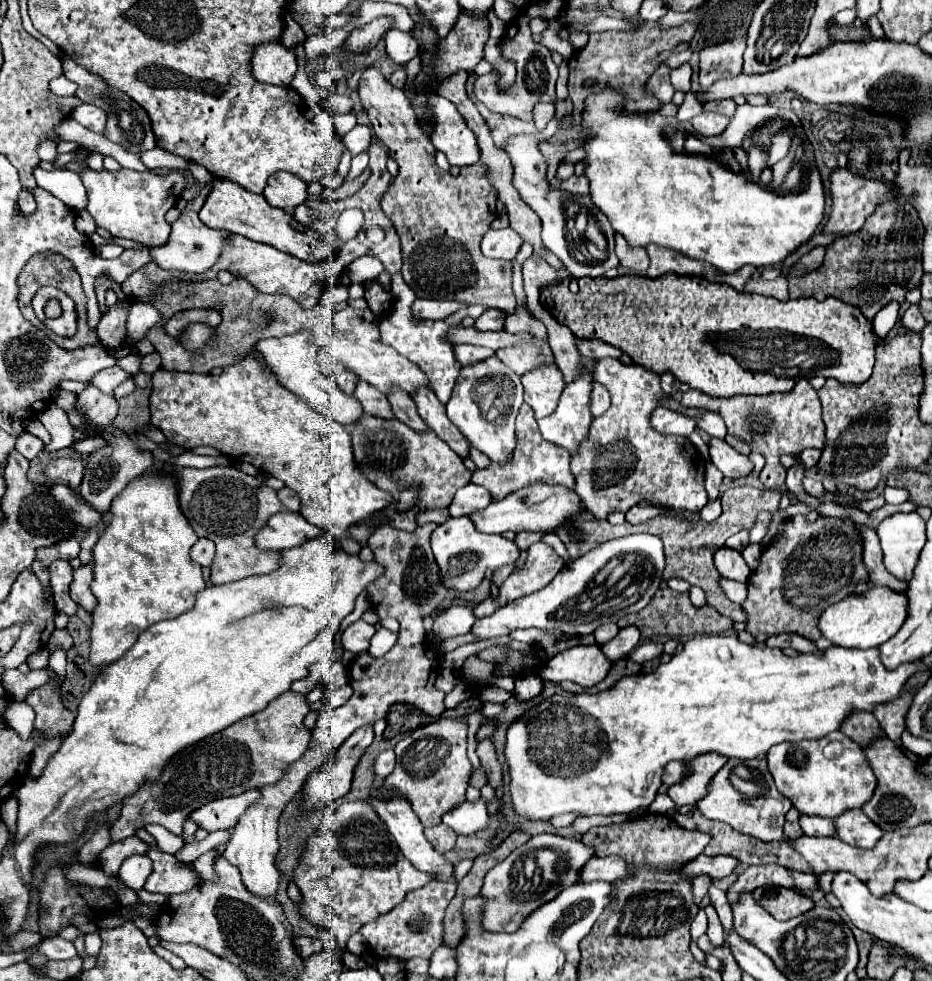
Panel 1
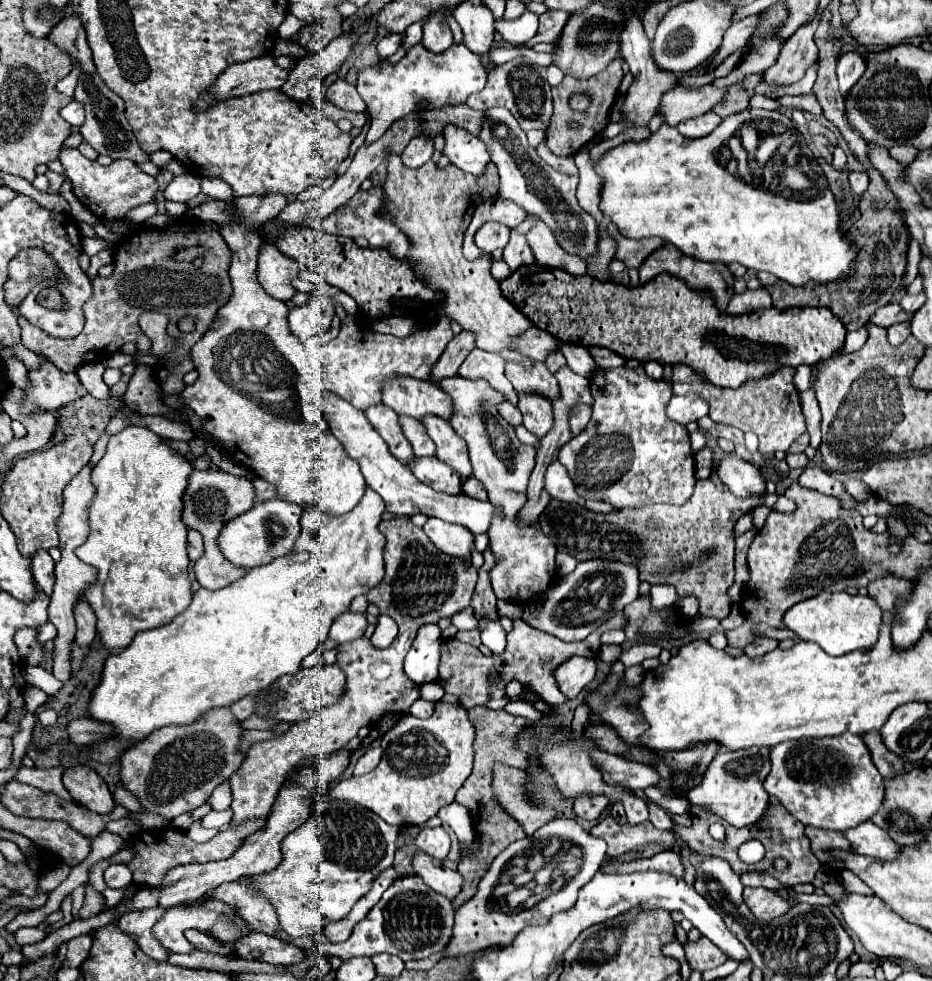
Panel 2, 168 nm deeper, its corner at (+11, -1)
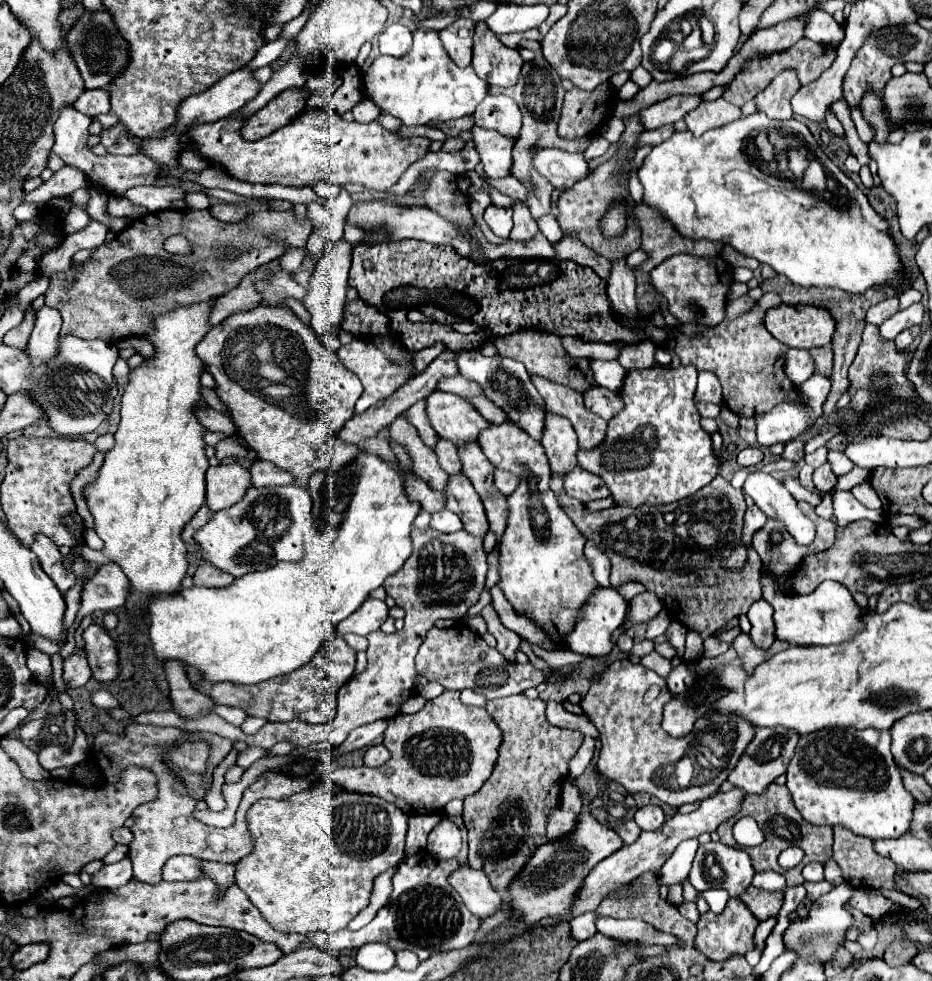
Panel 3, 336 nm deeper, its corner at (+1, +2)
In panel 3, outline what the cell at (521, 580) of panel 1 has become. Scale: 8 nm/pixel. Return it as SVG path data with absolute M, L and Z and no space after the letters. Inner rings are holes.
M491 424L479 434L479 446L487 460L501 470L519 476L519 486L507 496L507 528L499 542L499 582L507 600L517 602L517 612L541 622L541 628L557 646L573 628L579 608L597 586L591 566L583 556L585 538L559 508L549 488L549 460L537 440L513 424ZM531 512L541 512L541 536L535 530Z

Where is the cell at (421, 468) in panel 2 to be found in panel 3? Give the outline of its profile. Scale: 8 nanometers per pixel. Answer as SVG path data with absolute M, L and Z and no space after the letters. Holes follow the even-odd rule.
M463 474L449 476L445 494L449 496L447 508L453 510L457 516L461 516L465 530L473 536L485 538L485 534L489 532L489 528L487 528L489 522L487 522L481 498L475 492L473 484Z

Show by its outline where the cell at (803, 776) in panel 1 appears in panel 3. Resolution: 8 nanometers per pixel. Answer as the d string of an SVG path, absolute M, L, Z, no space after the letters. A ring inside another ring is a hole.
M839 728L801 736L787 768L795 808L811 824L843 826L867 838L895 838L909 830L915 798L903 788L891 754L889 730Z

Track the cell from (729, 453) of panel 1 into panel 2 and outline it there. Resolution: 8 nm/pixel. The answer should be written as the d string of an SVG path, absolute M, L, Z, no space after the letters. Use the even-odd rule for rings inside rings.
M735 453L727 455L717 467L719 479L735 497L763 497L767 493L765 479L757 467L745 463Z

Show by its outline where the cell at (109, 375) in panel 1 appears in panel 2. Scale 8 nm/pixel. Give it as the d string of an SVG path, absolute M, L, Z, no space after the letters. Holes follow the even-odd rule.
M39 355L39 369L27 371L27 379L29 387L23 389L23 415L33 411L55 411L79 397L81 383L77 375L59 371L59 367L53 367L53 363L43 355Z

